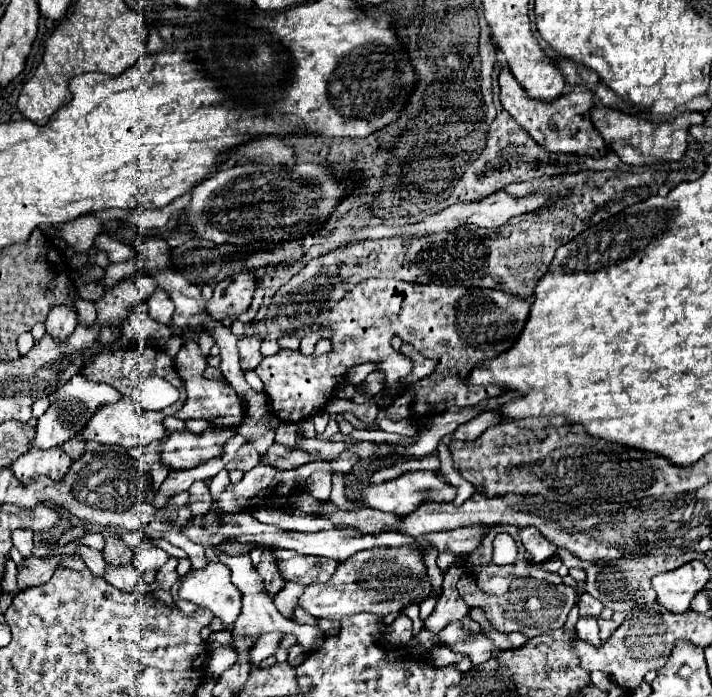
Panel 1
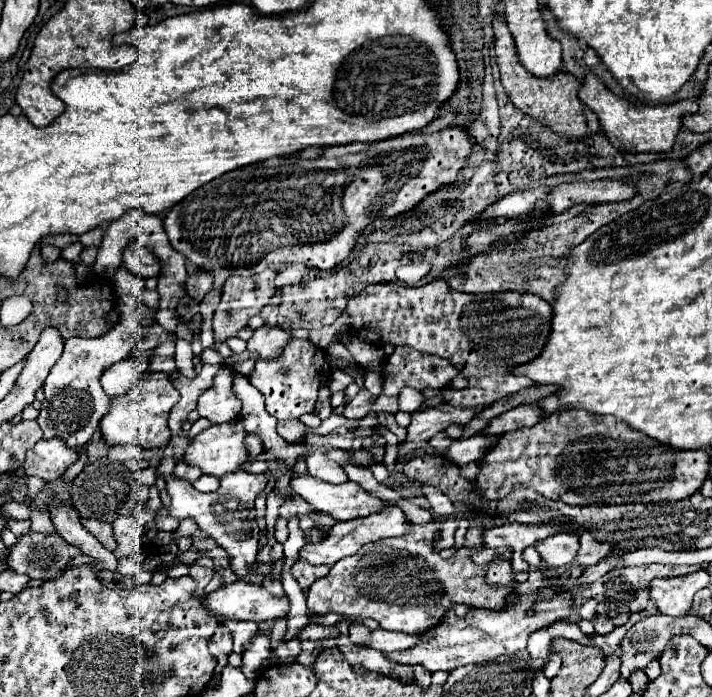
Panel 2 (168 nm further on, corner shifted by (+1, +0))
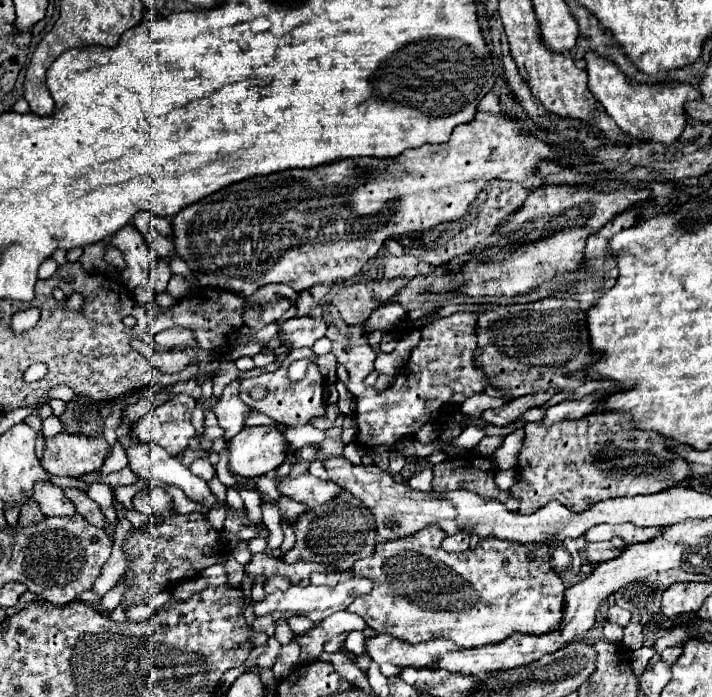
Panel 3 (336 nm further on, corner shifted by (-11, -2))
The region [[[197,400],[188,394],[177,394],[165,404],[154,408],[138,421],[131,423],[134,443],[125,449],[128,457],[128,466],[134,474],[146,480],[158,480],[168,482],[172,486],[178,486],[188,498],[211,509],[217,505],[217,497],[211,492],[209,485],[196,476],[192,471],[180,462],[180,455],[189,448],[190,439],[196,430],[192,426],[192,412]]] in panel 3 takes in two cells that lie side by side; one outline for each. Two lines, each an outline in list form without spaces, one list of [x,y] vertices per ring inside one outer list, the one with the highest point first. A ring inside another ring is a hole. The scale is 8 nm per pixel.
[[[184,393],[168,399],[165,404],[131,423],[134,441],[155,444],[168,454],[182,455],[196,433],[192,426],[192,412],[196,403],[197,400]]]
[[[134,441],[125,452],[128,466],[140,478],[178,486],[188,498],[208,509],[217,505],[217,497],[211,492],[206,481],[184,466],[179,456],[168,454],[161,446],[140,441]]]

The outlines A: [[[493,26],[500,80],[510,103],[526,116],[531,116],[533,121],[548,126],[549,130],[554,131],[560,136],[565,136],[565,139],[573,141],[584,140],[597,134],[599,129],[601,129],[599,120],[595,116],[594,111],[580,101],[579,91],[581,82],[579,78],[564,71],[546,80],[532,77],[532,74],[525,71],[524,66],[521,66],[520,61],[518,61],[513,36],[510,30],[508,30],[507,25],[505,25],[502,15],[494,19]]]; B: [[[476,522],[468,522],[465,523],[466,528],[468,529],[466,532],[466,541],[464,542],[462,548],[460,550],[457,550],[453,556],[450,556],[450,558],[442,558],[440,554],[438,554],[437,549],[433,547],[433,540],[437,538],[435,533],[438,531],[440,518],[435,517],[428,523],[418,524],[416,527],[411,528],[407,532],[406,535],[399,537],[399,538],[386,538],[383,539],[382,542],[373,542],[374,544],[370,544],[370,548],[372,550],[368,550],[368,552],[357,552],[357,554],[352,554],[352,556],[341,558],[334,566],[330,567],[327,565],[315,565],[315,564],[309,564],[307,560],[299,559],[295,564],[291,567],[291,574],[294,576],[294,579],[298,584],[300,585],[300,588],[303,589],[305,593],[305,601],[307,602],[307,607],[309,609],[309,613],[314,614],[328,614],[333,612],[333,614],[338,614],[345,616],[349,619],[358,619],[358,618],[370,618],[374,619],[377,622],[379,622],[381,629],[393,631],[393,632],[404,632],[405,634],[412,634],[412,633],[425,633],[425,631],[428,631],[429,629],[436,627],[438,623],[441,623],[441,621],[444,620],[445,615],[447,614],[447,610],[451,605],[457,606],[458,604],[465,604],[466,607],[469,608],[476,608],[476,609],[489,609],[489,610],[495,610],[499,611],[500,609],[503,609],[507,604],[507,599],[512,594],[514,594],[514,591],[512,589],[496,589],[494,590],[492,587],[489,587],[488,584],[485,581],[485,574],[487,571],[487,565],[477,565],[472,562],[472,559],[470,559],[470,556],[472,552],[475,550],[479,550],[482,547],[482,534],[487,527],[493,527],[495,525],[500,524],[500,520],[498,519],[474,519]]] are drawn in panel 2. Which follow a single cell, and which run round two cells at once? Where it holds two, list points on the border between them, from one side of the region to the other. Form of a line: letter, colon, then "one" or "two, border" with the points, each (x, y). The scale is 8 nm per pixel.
A: one
B: two, border (330, 567), (326, 575), (319, 577), (304, 592)

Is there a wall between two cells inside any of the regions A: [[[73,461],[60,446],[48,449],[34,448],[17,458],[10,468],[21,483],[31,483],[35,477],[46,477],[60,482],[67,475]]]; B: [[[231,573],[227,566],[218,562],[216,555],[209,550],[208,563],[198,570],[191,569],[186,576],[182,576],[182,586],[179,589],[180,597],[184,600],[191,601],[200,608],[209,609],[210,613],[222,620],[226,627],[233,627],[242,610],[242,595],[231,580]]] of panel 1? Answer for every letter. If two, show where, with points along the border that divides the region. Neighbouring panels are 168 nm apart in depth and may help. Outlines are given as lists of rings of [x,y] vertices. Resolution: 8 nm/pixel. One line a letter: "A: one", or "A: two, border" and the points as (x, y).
A: one
B: one

